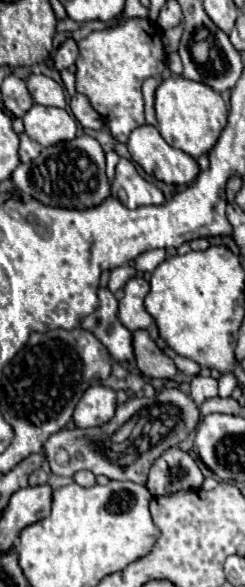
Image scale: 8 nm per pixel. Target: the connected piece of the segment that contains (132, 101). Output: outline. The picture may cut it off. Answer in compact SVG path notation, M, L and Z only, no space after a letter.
M128 18L120 26L90 32L78 42L78 48L76 90L90 100L98 114L102 114L110 134L118 142L126 142L130 132L144 124L142 82L152 76L160 76L166 68L162 30L150 20Z

